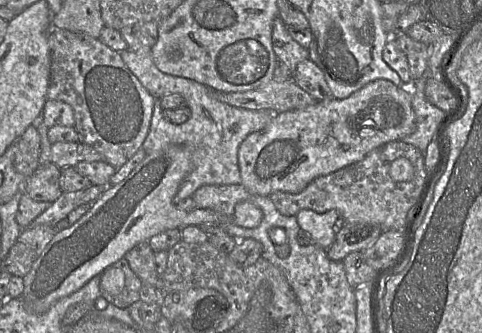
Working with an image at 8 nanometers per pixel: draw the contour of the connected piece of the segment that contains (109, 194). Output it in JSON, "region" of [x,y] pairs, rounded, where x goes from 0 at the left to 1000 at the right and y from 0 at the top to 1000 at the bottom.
{"region":[[[355,435],[307,462],[255,544],[222,559],[158,670],[139,688],[116,697],[85,766],[68,787],[62,814],[48,832],[46,901],[52,928],[75,946],[93,940],[118,904],[158,877],[193,832],[207,826],[218,808],[257,775],[259,763],[278,739],[307,727],[313,712],[334,697],[378,688],[394,676],[461,676],[473,664],[506,685],[531,685],[539,676],[546,637],[533,616],[517,604],[492,610],[477,658],[436,628],[371,631],[361,613],[361,592],[396,508],[396,453],[382,435]]]}

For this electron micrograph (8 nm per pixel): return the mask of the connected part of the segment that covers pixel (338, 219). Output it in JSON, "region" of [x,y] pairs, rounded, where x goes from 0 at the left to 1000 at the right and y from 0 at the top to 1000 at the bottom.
{"region":[[[627,628],[614,655],[620,682],[643,709],[645,730],[674,751],[691,733],[699,697],[718,670],[699,631],[660,640]]]}

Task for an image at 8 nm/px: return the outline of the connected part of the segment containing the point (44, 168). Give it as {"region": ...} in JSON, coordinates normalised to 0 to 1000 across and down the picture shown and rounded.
{"region":[[[108,486],[81,495],[58,535],[50,580],[71,604],[110,610],[129,583],[122,556],[124,517],[127,508]]]}

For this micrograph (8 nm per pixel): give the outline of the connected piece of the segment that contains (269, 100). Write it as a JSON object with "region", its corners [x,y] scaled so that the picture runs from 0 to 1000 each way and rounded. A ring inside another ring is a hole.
{"region":[[[564,237],[548,258],[508,276],[444,273],[444,288],[475,315],[510,327],[560,327],[571,336],[629,327],[658,300],[606,237]]]}

